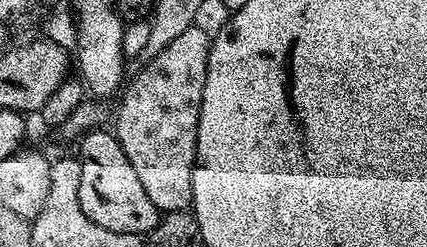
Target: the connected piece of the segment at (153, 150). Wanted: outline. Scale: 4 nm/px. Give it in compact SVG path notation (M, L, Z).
M189 27L186 32L180 33L180 37L176 37L176 41L172 41L172 45L168 45L168 49L164 49L164 53L152 57L152 61L148 61L148 65L133 76L134 80L125 84L120 95L122 104L118 107L118 124L113 124L112 130L118 136L132 169L136 169L136 177L140 177L140 185L144 185L144 193L148 193L152 205L156 205L162 213L185 211L194 201L192 173L211 42L211 37L203 30Z

